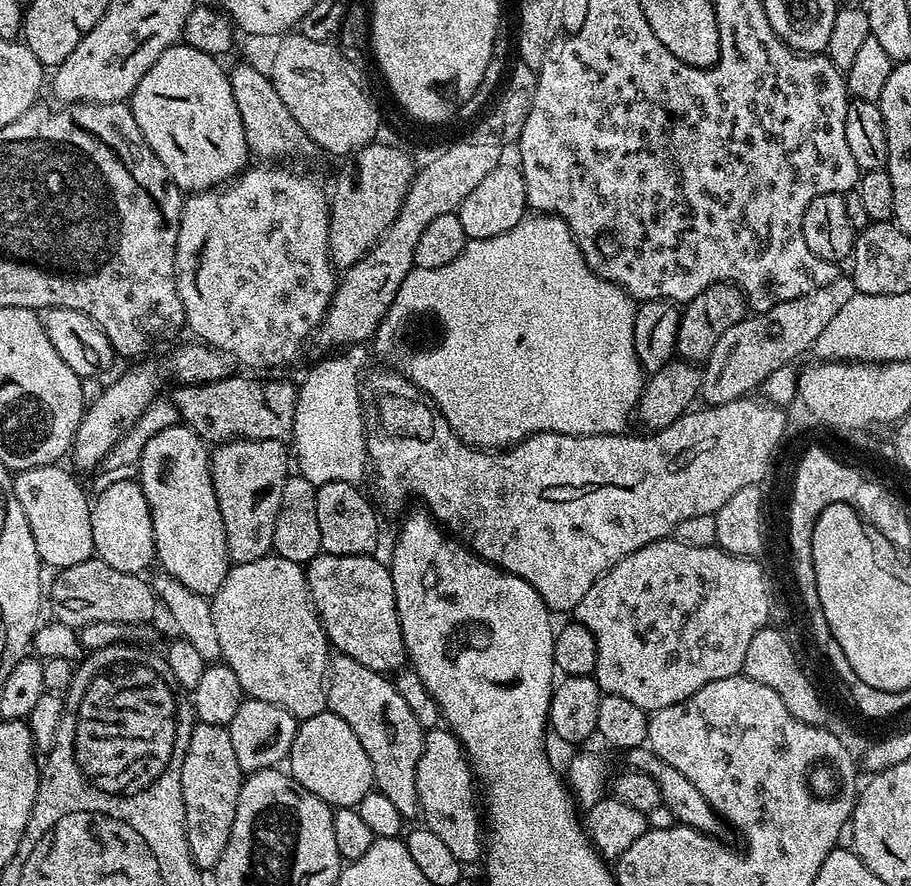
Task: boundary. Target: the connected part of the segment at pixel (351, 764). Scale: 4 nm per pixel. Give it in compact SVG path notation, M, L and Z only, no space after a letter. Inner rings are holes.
M327 710L309 720L299 721L292 748L288 751L286 768L292 779L299 782L306 790L310 790L310 794L322 798L333 809L355 808L374 788L372 763L366 750L362 750L362 742L358 742L358 734L354 734L354 730L350 730L350 726L342 722L342 718L338 718L333 712Z

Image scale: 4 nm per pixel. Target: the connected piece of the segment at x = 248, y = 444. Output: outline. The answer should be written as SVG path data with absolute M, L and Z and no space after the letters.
M241 438L226 440L223 443L217 443L211 449L210 459L214 494L218 498L218 510L222 510L222 522L226 530L229 561L235 565L262 559L272 552L274 522L278 518L278 510L282 506L282 486L286 486L290 475L290 469L288 469L288 464L290 468L290 452L285 441Z

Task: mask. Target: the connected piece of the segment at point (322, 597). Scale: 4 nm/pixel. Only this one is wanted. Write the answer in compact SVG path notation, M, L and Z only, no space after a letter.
M321 552L306 565L309 594L312 595L313 606L320 616L329 645L339 655L354 658L354 662L362 662L362 666L370 666L370 670L395 674L405 667L408 651L404 648L402 630L398 622L398 610L394 602L394 582L387 563L379 564L375 555L335 556L329 552Z

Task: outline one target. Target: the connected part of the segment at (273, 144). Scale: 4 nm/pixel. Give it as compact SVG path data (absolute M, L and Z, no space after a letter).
M240 64L236 69L231 69L230 79L234 90L234 102L238 106L238 114L242 114L242 130L246 134L246 146L253 157L261 156L264 162L288 162L291 156L304 156L308 151L313 151L312 139L294 122L294 114L286 110L286 102L274 90L271 75L267 71L259 72L252 64Z

